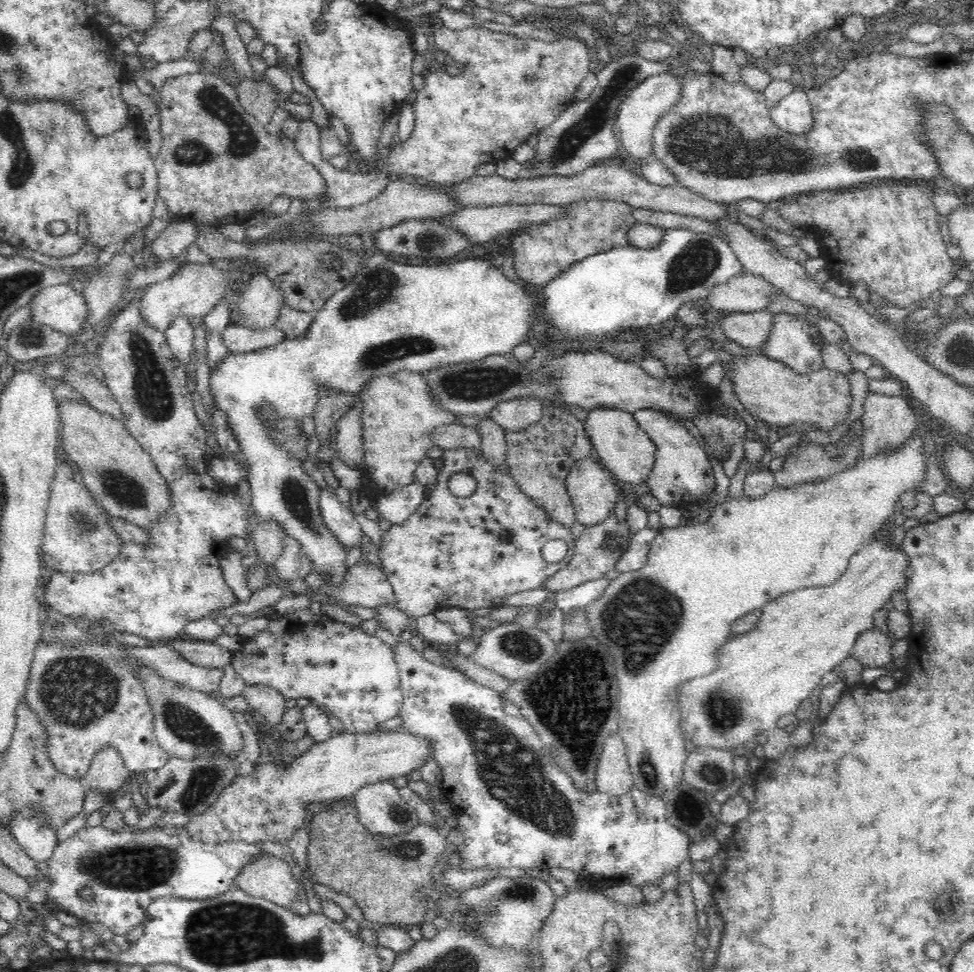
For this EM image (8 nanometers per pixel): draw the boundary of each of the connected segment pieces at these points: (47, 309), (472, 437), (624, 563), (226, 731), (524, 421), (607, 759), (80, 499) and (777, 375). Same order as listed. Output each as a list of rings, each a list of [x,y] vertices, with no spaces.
[[[57,284],[42,290],[34,299],[30,300],[33,306],[32,319],[36,322],[51,326],[54,330],[74,336],[87,329],[88,306],[83,294],[69,284]]]
[[[448,424],[448,426],[438,426],[432,432],[434,445],[446,450],[456,450],[456,448],[481,448],[482,435],[478,427]]]
[[[647,527],[634,533],[630,544],[628,544],[627,552],[619,559],[614,572],[616,574],[630,573],[631,571],[641,570],[646,566],[651,543],[660,532],[660,529],[654,530],[654,528]]]
[[[140,666],[138,677],[144,683],[146,699],[154,715],[154,733],[160,746],[178,758],[216,758],[216,756],[244,757],[244,735],[238,728],[234,713],[222,705],[217,695],[192,690],[178,682],[162,680],[159,674]]]
[[[534,397],[513,398],[496,404],[490,417],[505,430],[522,430],[542,418],[543,403],[544,401]]]
[[[618,734],[606,738],[602,754],[598,758],[596,786],[598,791],[612,795],[626,794],[635,786],[629,768],[626,743]]]
[[[68,460],[57,464],[50,486],[41,556],[42,562],[54,571],[89,574],[107,568],[121,554],[123,541],[90,491],[74,480],[75,469]]]
[[[764,354],[733,357],[724,376],[730,376],[736,396],[754,418],[778,427],[814,424],[819,430],[832,430],[848,418],[853,398],[844,373],[826,367],[806,374],[794,373],[788,365]]]

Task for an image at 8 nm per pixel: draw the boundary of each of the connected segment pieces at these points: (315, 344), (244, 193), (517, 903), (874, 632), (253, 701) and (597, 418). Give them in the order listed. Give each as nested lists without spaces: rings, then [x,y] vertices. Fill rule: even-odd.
[[[375,252],[372,256],[364,256],[362,261],[362,268],[354,274],[351,284],[348,284],[343,290],[338,290],[324,306],[322,310],[317,310],[314,320],[310,323],[309,329],[305,335],[302,335],[297,339],[285,339],[278,344],[271,347],[264,347],[258,350],[253,350],[247,353],[229,353],[228,356],[222,358],[219,364],[216,366],[216,370],[209,372],[209,390],[213,396],[213,403],[215,409],[220,410],[226,414],[226,420],[229,424],[230,430],[234,433],[240,450],[238,451],[238,457],[240,464],[244,467],[246,480],[250,485],[252,491],[252,508],[255,509],[255,513],[260,520],[274,520],[278,522],[289,535],[290,538],[294,538],[297,544],[303,549],[303,554],[313,563],[314,572],[327,576],[330,579],[329,584],[325,586],[339,587],[343,583],[343,579],[346,578],[346,574],[349,571],[346,566],[346,556],[348,551],[344,549],[342,543],[338,541],[338,537],[332,535],[332,531],[326,527],[324,519],[322,519],[322,513],[320,513],[319,501],[321,498],[321,488],[318,484],[304,471],[304,461],[292,457],[286,449],[280,449],[280,445],[276,443],[274,439],[274,431],[268,427],[268,423],[264,423],[258,415],[256,410],[267,404],[267,406],[273,406],[275,408],[275,414],[281,416],[281,418],[295,418],[297,422],[302,423],[302,420],[306,416],[314,417],[314,410],[316,410],[316,402],[318,402],[318,392],[322,390],[335,390],[335,392],[343,392],[343,394],[349,394],[350,396],[360,397],[362,390],[378,376],[388,376],[388,374],[398,374],[402,370],[408,372],[414,372],[421,375],[428,373],[430,370],[434,372],[440,366],[456,365],[462,362],[479,361],[490,354],[508,354],[511,350],[527,341],[528,330],[532,326],[532,320],[534,320],[534,308],[536,308],[536,298],[530,294],[528,286],[525,286],[522,280],[512,281],[506,277],[500,269],[495,269],[492,266],[491,258],[488,260],[479,259],[465,259],[455,263],[444,264],[434,263],[427,266],[421,263],[417,265],[409,265],[404,263],[396,263],[389,260],[380,252]]]
[[[205,73],[184,74],[177,78],[170,78],[163,84],[161,98],[159,103],[161,112],[161,136],[162,146],[158,155],[155,157],[155,167],[158,175],[157,196],[164,200],[168,211],[186,221],[198,221],[199,223],[208,223],[216,225],[224,224],[243,224],[250,220],[257,212],[268,210],[274,207],[273,200],[282,195],[292,199],[302,199],[307,203],[314,203],[325,199],[327,189],[325,178],[320,171],[310,162],[303,158],[303,155],[296,149],[295,142],[286,133],[269,134],[264,125],[261,125],[251,114],[248,114],[239,102],[238,93],[232,84],[226,84],[224,80],[218,79],[213,75]]]
[[[530,875],[512,880],[506,876],[497,876],[485,881],[483,886],[452,893],[463,914],[456,922],[496,948],[509,946],[518,952],[533,950],[538,932],[556,904],[556,896],[548,883]]]
[[[874,627],[858,636],[851,654],[860,661],[863,667],[882,668],[893,662],[890,647],[891,638]]]
[[[246,685],[241,695],[255,711],[266,717],[270,725],[277,727],[285,713],[286,698],[277,690],[262,685]]]
[[[598,406],[588,412],[584,421],[586,436],[596,449],[598,462],[611,472],[614,479],[622,485],[631,482],[632,485],[646,483],[654,468],[656,445],[650,435],[636,422],[633,413],[608,406]]]

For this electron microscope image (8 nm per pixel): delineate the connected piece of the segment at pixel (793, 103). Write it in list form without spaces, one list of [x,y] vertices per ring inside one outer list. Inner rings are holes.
[[[796,88],[782,98],[776,106],[769,108],[769,113],[775,125],[790,134],[808,134],[814,126],[812,105],[802,88]]]

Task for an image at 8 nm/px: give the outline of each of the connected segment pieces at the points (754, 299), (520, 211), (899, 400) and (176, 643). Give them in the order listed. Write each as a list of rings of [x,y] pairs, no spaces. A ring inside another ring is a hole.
[[[742,272],[716,287],[706,298],[706,304],[727,314],[764,310],[774,292],[770,282],[748,272]]]
[[[532,203],[532,204],[505,204],[496,206],[478,206],[478,207],[468,207],[460,208],[456,210],[454,214],[448,214],[448,216],[442,216],[442,218],[433,218],[436,221],[442,221],[444,225],[448,227],[454,227],[454,229],[464,233],[466,239],[472,242],[488,242],[492,240],[496,234],[510,234],[515,231],[517,233],[532,226],[532,224],[542,224],[542,222],[550,222],[550,220],[558,220],[562,218],[562,214],[566,212],[566,206],[553,204],[542,204],[542,203]]]
[[[870,393],[864,400],[864,412],[861,416],[861,458],[895,451],[906,439],[909,439],[916,428],[916,411],[906,398]]]
[[[172,640],[166,647],[173,648],[188,662],[198,666],[222,669],[231,663],[232,652],[211,642]]]

